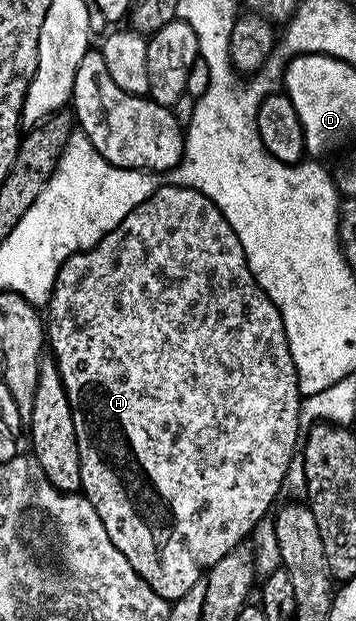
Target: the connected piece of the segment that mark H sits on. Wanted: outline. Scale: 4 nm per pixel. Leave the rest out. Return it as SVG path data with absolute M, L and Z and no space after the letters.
M173 184L159 185L158 191L148 200L144 200L144 204L140 204L131 214L125 215L121 224L112 233L103 236L89 250L83 250L72 255L58 269L58 278L54 282L54 291L50 294L48 303L49 310L48 346L51 351L54 349L52 357L58 364L58 371L62 373L62 383L66 389L66 398L70 402L70 411L74 421L74 435L78 441L78 455L80 456L81 493L92 504L92 508L96 508L96 516L100 516L100 524L104 524L104 532L108 532L112 544L116 544L116 548L120 548L120 552L124 552L128 564L132 564L132 568L149 584L152 592L156 592L167 600L183 598L192 588L192 584L196 584L196 580L200 580L203 574L213 568L225 554L232 552L232 548L243 545L253 535L254 531L262 525L264 519L271 513L272 507L270 508L270 505L277 500L278 493L282 490L282 481L287 481L291 462L295 461L296 447L300 442L298 373L290 355L290 345L286 339L286 329L282 323L280 312L274 307L273 300L264 293L262 287L254 279L250 265L246 262L244 248L240 244L236 232L228 224L228 220L224 220L220 208L216 208L216 204L212 204L212 200L208 200L208 196L204 196L187 186L176 186Z

